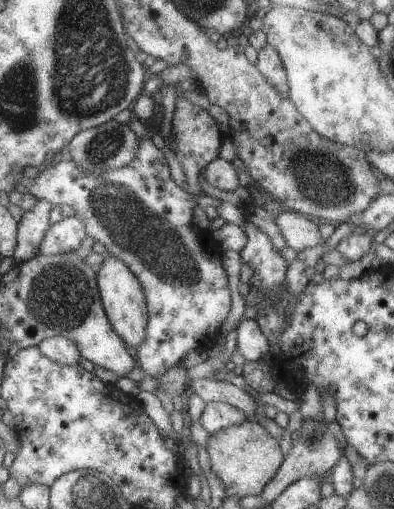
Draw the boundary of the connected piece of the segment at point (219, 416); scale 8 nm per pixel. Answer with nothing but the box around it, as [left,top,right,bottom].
[198,402,246,436]

